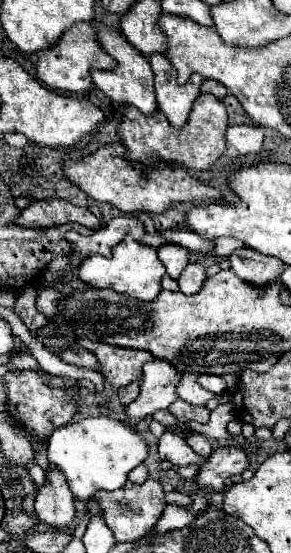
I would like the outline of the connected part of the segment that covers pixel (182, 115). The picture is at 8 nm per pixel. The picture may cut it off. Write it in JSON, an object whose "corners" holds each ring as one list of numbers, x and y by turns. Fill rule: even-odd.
{"corners":[[154,53,150,59,156,77,156,101,158,109,168,117,172,127,182,129,188,123,188,115,196,97,200,95,202,79,192,75,186,85,178,85,176,69,162,53]]}

